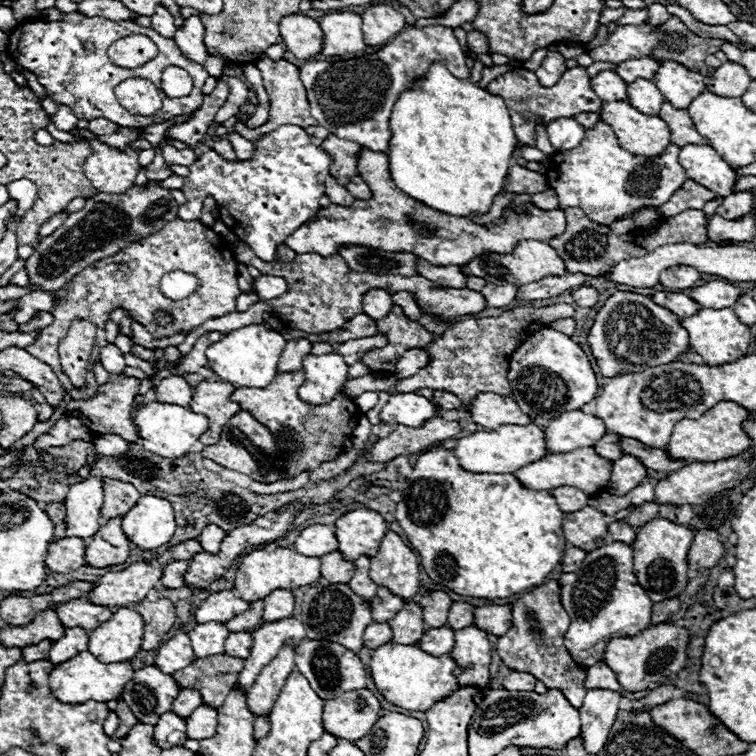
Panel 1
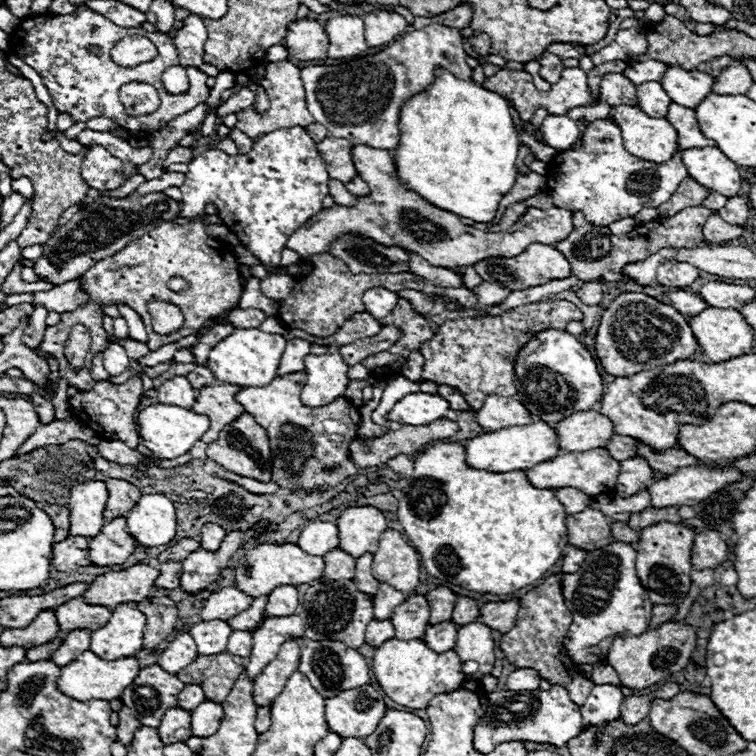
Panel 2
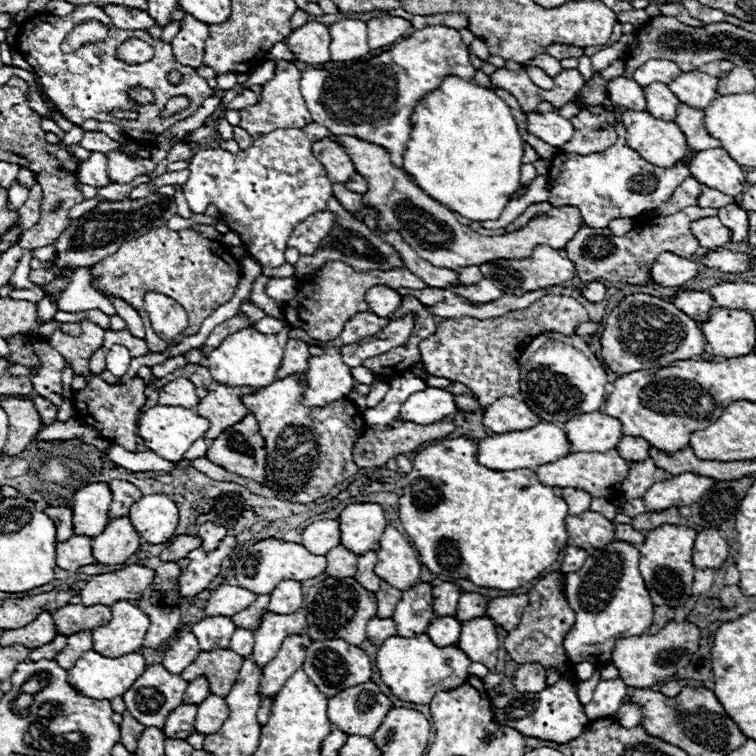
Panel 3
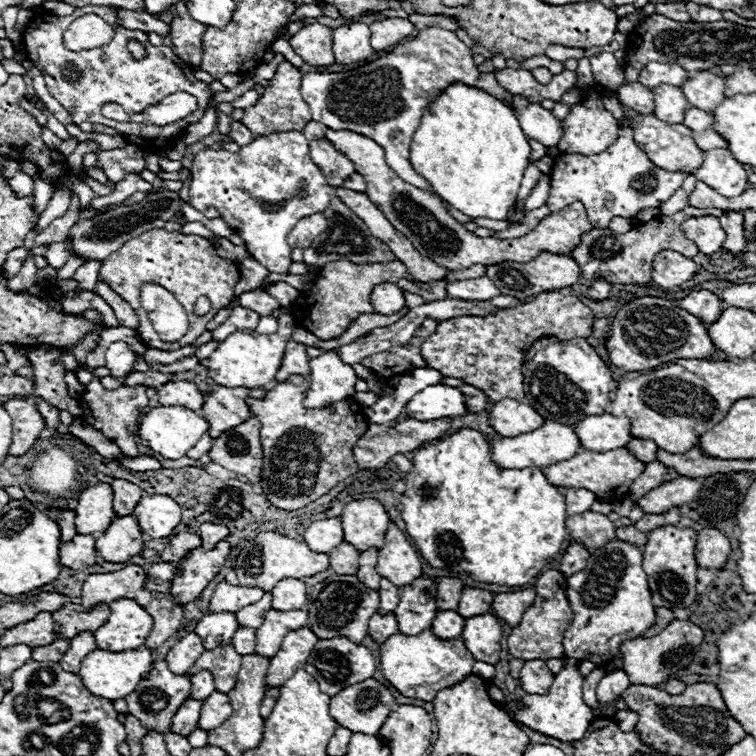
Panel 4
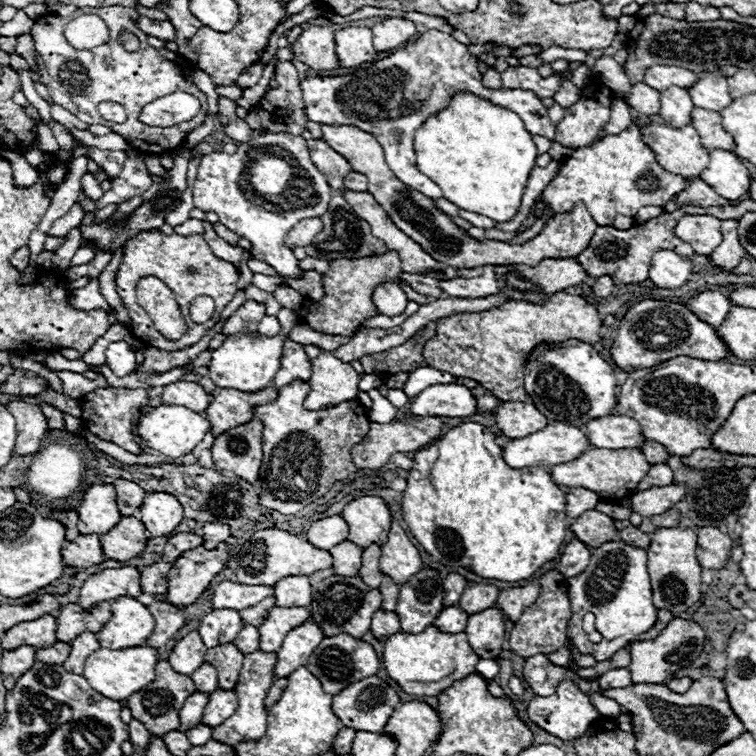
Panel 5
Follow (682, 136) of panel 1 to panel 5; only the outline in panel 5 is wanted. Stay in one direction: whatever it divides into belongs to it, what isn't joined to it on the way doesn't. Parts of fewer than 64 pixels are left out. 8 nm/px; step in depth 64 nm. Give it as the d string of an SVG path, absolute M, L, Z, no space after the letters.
M694 108L692 110L692 126L696 128L704 148L708 148L708 150L714 150L714 148L734 150L734 140L728 132L724 132L722 118L718 112Z

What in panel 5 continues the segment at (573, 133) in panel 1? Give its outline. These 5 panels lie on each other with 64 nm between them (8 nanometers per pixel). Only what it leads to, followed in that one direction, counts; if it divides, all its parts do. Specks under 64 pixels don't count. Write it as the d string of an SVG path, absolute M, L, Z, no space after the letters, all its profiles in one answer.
M438 30L420 34L414 42L398 48L368 68L360 68L344 76L312 76L304 78L302 82L306 114L312 122L330 126L346 124L370 132L382 144L386 162L396 178L430 198L440 198L440 188L416 168L416 156L412 148L414 132L430 114L444 110L456 90L468 90L472 94L480 94L480 98L492 98L492 102L498 106L508 106L508 110L520 114L520 120L530 134L546 136L554 142L556 126L548 118L548 110L544 108L542 100L536 98L536 94L530 94L528 90L484 88L482 74L476 68L476 56L470 54L468 46Z

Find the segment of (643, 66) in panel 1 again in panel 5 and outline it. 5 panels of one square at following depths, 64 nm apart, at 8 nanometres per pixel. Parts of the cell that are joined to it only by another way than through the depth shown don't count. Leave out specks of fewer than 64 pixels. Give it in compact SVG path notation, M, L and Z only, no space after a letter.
M652 66L644 72L642 82L648 86L654 86L656 90L664 90L664 86L692 86L696 82L696 74L692 74L690 70L684 70L680 66Z

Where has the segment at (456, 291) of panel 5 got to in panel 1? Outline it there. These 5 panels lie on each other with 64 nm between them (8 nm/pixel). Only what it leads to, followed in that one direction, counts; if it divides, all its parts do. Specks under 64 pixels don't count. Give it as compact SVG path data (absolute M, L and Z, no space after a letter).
M486 284L482 294L484 294L490 308L504 308L504 306L510 306L516 300L518 286L514 286L514 284L502 284L502 286Z

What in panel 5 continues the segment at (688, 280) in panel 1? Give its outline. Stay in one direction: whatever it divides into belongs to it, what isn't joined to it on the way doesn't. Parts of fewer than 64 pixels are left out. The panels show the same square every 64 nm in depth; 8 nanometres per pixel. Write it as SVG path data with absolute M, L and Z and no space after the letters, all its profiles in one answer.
M660 250L650 262L650 280L664 290L674 290L686 284L692 276L692 262L672 250Z

